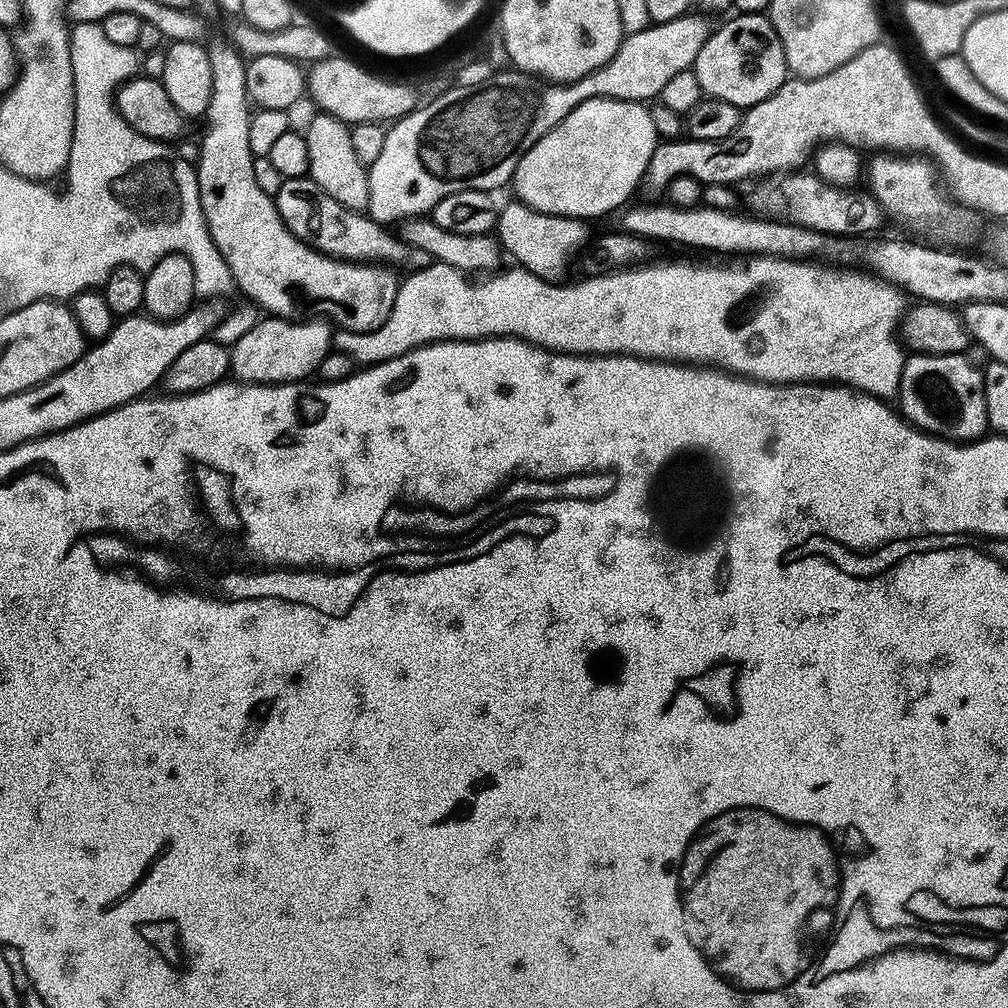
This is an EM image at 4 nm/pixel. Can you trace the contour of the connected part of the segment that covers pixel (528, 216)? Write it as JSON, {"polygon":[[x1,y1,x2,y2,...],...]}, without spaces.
{"polygon":[[510,200,499,209,494,232,503,251,514,257,517,265,543,280,558,282,565,277,568,260,587,242,590,228,591,225,579,217,548,215]]}

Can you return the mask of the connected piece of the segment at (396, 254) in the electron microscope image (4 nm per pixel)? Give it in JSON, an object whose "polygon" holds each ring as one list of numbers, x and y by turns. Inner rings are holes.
{"polygon":[[304,178,300,184,300,220,288,220,288,228,304,244,310,244,317,252,325,252,338,260,353,262,379,262,389,266,405,264,408,270,427,268,430,257,422,250,402,243,385,225,376,223,364,212,334,202,311,178]]}

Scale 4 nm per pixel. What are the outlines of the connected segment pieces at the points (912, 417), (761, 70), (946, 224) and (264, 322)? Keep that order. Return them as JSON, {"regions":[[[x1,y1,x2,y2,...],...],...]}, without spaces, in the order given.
{"regions":[[[955,352,954,354,930,354,925,356,923,354,912,354,904,361,904,369,900,375,900,390,898,393,898,401,900,400,900,408,898,412,903,419,907,420,914,428,920,429,921,432,926,432,934,436,941,437,946,440,954,440,957,442,971,442,979,440,989,431,990,425,988,423,988,407,986,406,986,394,984,393,986,381,984,373,978,367,975,368,970,361,967,360,967,355]],[[745,12,733,17,733,20,726,21,717,32,715,29,702,46,702,50,698,50,694,71,700,83,701,93,705,97,730,102,736,108,747,110,758,102,770,98,770,94,774,94,774,90,778,90,784,85,785,80,789,79,790,73,786,66,786,54,782,50,782,42,767,15]],[[876,154,873,156,876,157,869,164,867,161,866,164,866,180,868,176,866,188,891,219,893,216,894,219,901,220,908,228,916,227,920,230,928,228,930,235,941,236,944,240,954,239,963,228,971,226,974,219,973,213,961,207,955,199,950,198,938,179,938,172,933,161,920,154]],[[260,318,246,334,235,337,230,348,230,372,237,381,245,384,294,384,307,381,307,376,315,373,319,364,333,351,332,332,334,328,323,318,307,320,281,320,279,318]]]}

